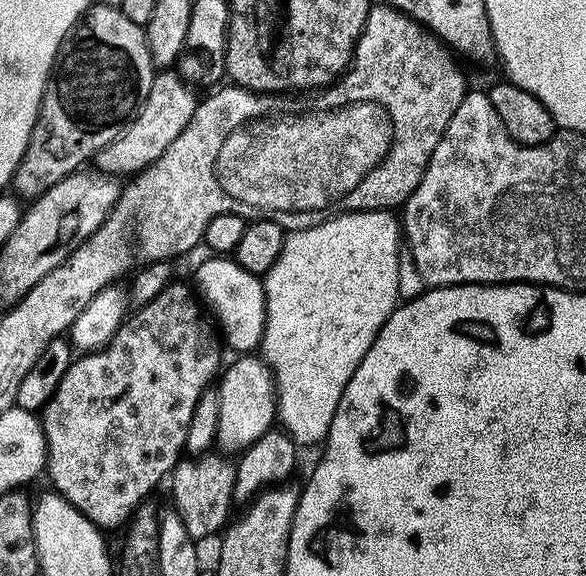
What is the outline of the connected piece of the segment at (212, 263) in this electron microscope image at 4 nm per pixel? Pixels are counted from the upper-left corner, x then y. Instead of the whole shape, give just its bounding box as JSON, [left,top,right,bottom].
[195,256,265,356]

